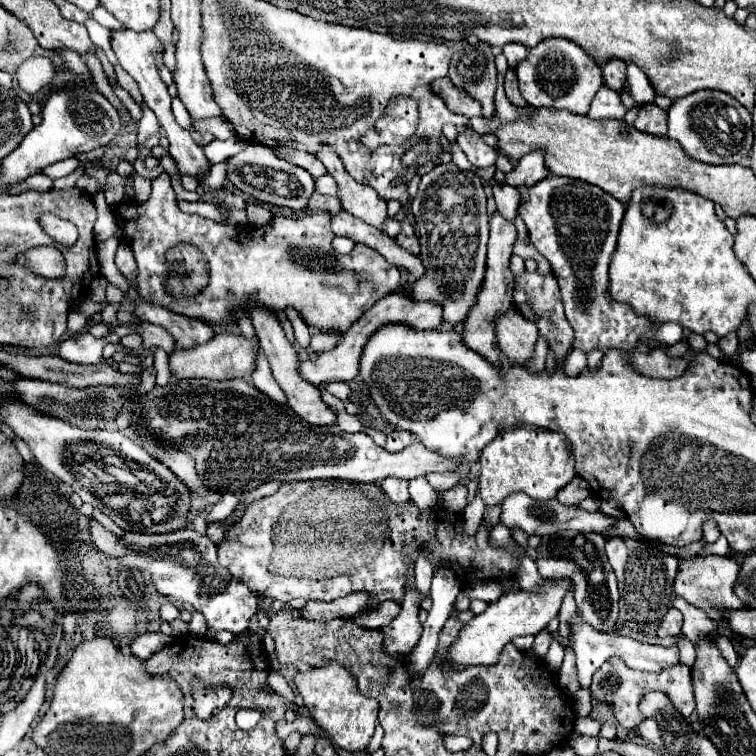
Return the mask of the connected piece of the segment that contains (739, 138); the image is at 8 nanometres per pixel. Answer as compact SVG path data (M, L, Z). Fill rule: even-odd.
M703 89L689 93L687 97L677 99L669 113L669 137L679 141L683 151L703 163L723 165L723 163L741 163L751 153L753 131L751 131L751 113L729 93Z

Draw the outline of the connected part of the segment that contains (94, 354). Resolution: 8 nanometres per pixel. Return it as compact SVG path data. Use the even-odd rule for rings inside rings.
M81 331L81 333L67 337L59 345L59 355L71 363L83 363L83 365L101 363L103 361L101 353L107 343L111 343L111 335L93 337L89 331Z

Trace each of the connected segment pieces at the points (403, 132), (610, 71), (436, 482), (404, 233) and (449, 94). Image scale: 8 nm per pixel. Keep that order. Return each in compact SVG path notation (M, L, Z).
M409 99L409 103L389 103L375 127L361 137L361 143L367 149L377 149L379 145L403 145L415 135L417 125L417 101Z
M613 59L609 63L605 63L603 67L603 79L605 79L605 85L613 91L623 91L625 85L627 85L627 75L625 75L625 69L627 65L621 63L621 59Z
M429 473L427 479L429 479L431 487L433 487L439 495L445 493L445 491L449 491L451 487L455 487L455 485L461 481L461 477L459 477L457 473Z
M403 221L401 225L403 225L403 229L401 229L401 233L397 235L395 241L397 241L399 247L403 247L405 251L409 251L409 253L413 253L413 255L419 255L419 239L417 239L411 223L409 223L409 221Z
M439 79L433 83L433 91L437 95L441 95L441 99L445 101L445 105L453 111L453 113L461 113L465 117L483 117L481 115L481 105L471 99L465 91L457 89L449 79Z

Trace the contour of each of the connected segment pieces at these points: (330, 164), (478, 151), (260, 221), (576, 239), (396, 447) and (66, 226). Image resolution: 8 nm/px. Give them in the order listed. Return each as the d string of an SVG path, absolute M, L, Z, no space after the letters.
M327 145L321 147L321 151L317 153L317 159L325 165L327 173L335 179L337 199L341 201L343 211L359 217L361 221L377 227L379 231L383 231L383 221L389 219L385 199L381 199L377 195L377 191L373 191L373 187L365 187L365 185L357 183L355 179L351 179L349 173L345 171L341 159L333 151L333 147L327 147Z
M467 129L463 133L457 133L455 143L459 143L459 147L463 149L463 153L467 155L467 159L471 161L473 167L489 167L497 159L497 149L489 147L481 139L481 135L475 133L473 129Z
M246 201L246 211L248 223L253 227L264 226L273 218L269 209L253 201Z
M555 175L529 187L529 201L519 207L519 215L527 225L533 247L547 257L561 287L565 315L575 331L571 343L573 349L581 349L585 353L599 349L607 353L611 347L615 347L627 355L627 361L635 367L635 371L639 371L639 375L653 379L673 379L687 371L689 361L685 357L669 357L665 349L641 353L637 351L637 339L641 335L649 335L663 343L679 343L683 339L683 329L677 323L653 327L647 317L635 315L629 305L609 299L609 261L617 247L623 213L625 205L603 189L585 181L573 181L571 177Z
M397 429L397 431L393 431L391 435L387 435L387 445L385 445L385 449L397 453L397 451L403 451L405 447L409 447L411 443L413 443L413 433Z
M45 213L45 215L41 215L39 223L47 231L47 235L51 235L61 245L73 245L77 241L77 227L69 221L59 219L57 215Z

